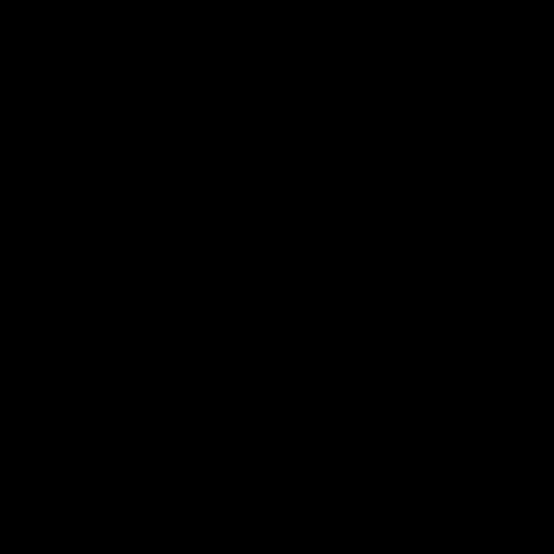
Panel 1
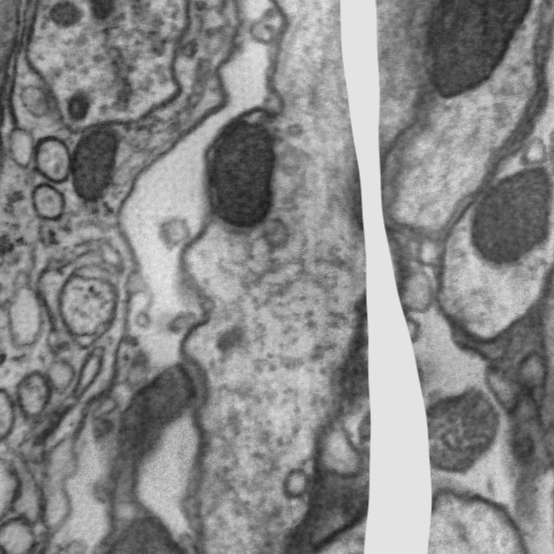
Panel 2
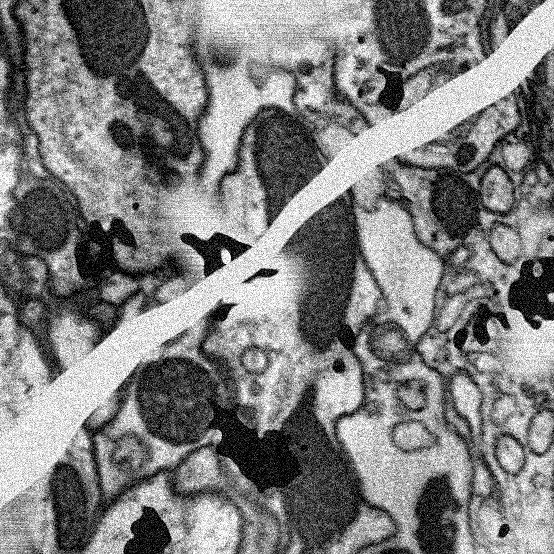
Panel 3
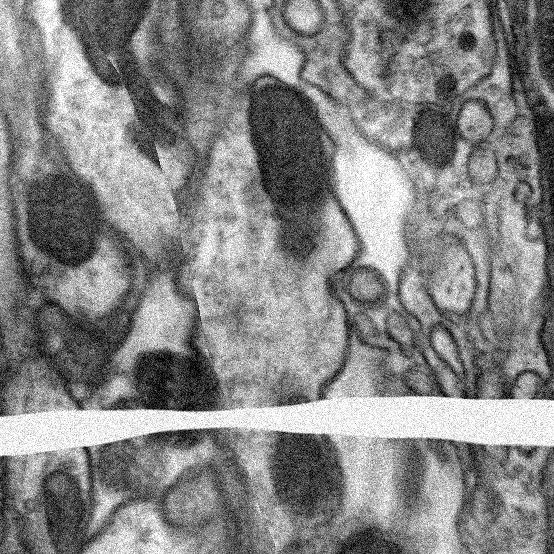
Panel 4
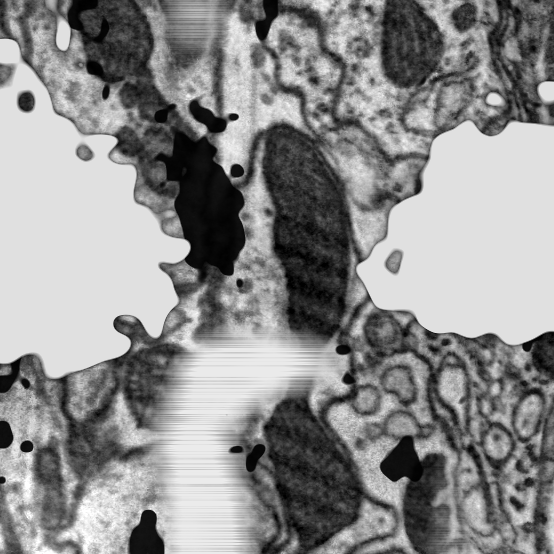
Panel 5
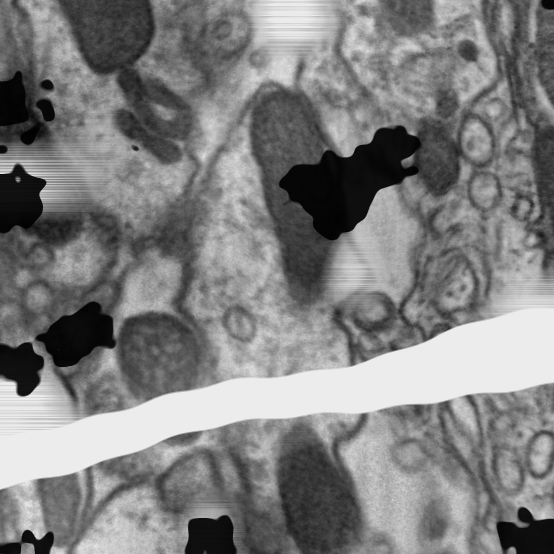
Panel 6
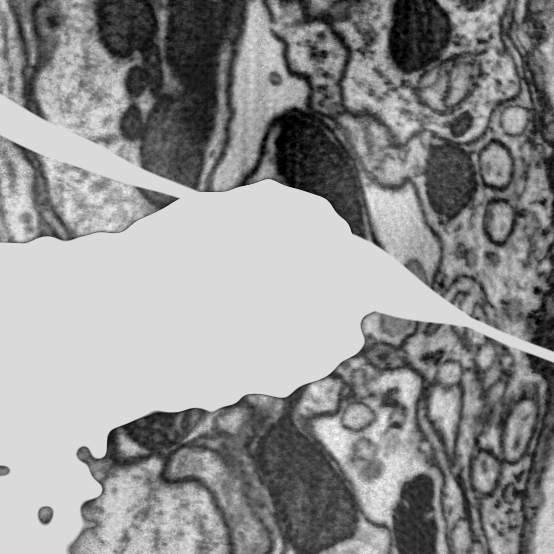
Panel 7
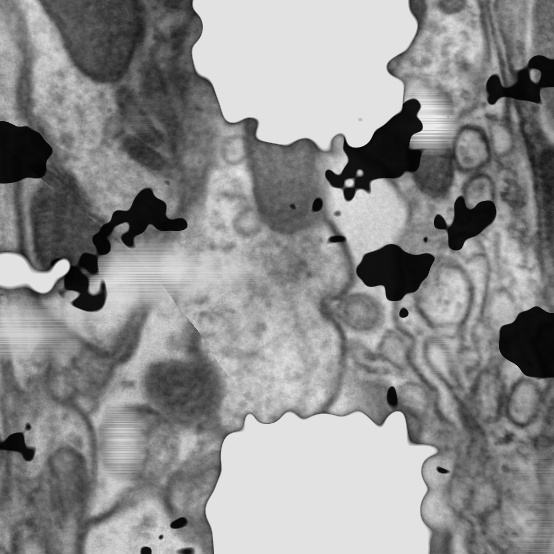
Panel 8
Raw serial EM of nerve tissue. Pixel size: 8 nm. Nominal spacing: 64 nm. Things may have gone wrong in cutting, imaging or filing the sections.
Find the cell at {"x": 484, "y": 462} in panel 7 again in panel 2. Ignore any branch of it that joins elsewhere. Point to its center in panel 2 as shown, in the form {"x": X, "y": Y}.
{"x": 33, "y": 392}

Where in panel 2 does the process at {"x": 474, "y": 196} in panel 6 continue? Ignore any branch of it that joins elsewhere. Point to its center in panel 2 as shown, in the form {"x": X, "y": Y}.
{"x": 48, "y": 204}

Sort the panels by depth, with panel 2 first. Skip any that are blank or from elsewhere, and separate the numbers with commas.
2, 8, 4, 6, 3, 5, 7

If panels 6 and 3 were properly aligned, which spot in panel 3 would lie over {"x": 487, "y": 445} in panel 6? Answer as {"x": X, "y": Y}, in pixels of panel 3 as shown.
{"x": 490, "y": 424}

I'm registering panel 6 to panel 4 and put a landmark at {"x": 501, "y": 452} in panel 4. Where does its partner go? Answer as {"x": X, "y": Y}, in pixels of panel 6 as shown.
{"x": 516, "y": 474}

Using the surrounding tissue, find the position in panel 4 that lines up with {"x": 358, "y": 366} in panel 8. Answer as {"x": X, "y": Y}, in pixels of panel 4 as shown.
{"x": 362, "y": 341}

